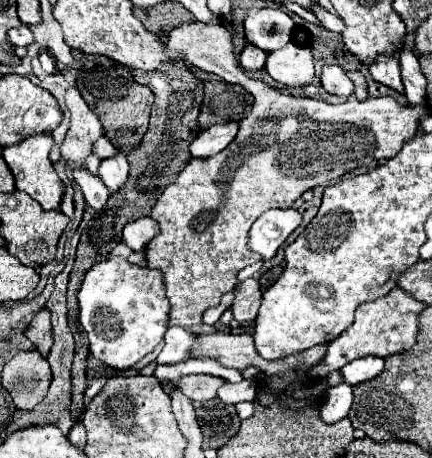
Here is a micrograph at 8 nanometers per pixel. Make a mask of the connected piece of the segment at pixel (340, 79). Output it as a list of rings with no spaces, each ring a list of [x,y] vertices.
[[[327,65],[323,67],[323,73],[321,73],[321,87],[327,91],[327,93],[333,93],[337,97],[351,97],[353,95],[353,83],[351,79],[345,75],[345,71],[339,67],[339,65]]]

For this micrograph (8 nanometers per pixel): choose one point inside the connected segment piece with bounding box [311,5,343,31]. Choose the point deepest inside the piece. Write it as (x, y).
(329, 21)

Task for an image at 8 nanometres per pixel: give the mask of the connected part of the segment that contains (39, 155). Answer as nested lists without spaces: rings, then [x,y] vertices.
[[[41,133],[41,135],[35,135],[35,137],[29,137],[29,139],[21,141],[19,145],[11,145],[11,147],[3,149],[3,159],[7,161],[9,169],[13,171],[15,187],[19,191],[27,193],[29,197],[33,197],[35,201],[39,201],[39,205],[47,211],[59,209],[63,193],[65,193],[65,183],[59,179],[51,159],[49,159],[49,153],[51,153],[53,145],[55,145],[53,137],[49,133]]]

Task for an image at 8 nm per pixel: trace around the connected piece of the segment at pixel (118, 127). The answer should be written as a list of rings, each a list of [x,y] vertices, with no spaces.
[[[95,65],[93,69],[83,69],[83,73],[77,77],[77,87],[87,101],[87,105],[99,115],[105,137],[121,151],[131,153],[135,147],[141,145],[151,119],[151,107],[153,107],[153,91],[135,83],[131,73],[121,67],[103,67]]]

